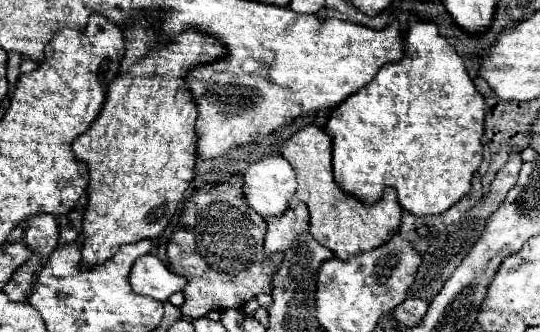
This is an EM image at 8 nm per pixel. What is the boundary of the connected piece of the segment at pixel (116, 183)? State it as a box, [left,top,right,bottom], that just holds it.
[72,23,224,267]

